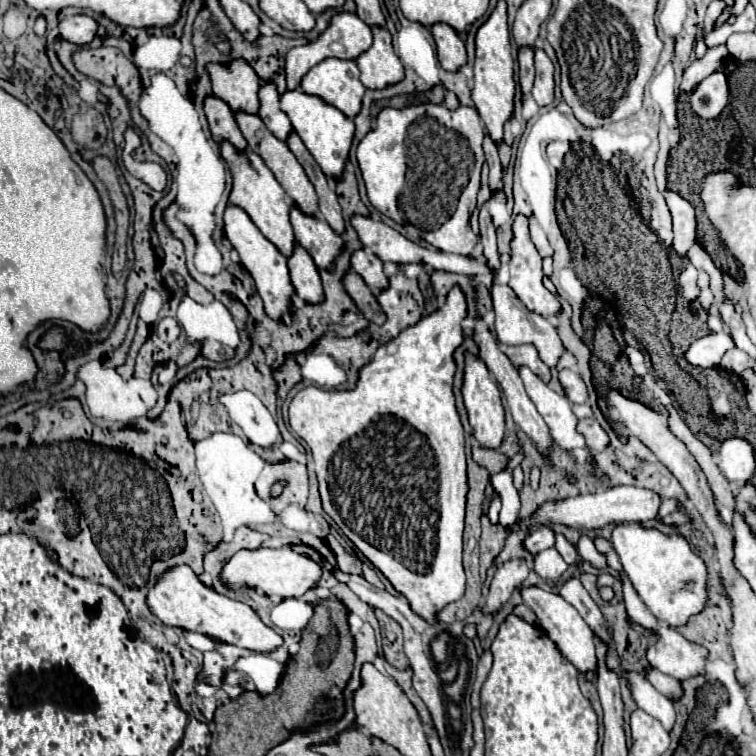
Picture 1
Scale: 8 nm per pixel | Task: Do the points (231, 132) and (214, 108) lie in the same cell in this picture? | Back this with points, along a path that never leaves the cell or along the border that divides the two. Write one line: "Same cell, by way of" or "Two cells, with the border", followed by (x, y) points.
Same cell, by way of (229, 117)

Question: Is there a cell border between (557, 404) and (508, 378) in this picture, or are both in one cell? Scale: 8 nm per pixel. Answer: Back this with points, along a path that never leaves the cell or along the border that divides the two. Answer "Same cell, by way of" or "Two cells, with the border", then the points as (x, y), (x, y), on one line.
Two cells, with the border (517, 368), (523, 380), (525, 391), (535, 404), (535, 407), (537, 407), (537, 411), (545, 420), (545, 423), (547, 423), (554, 443)

